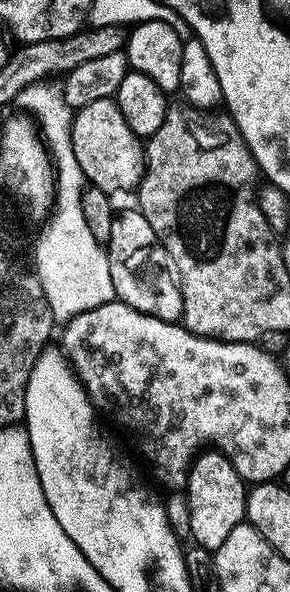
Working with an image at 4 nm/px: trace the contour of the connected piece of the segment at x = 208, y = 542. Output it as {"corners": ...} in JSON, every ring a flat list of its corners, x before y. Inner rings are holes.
{"corners":[[211,448,200,453,191,463,185,487,189,500,190,541,212,552,221,548,229,532,233,532,233,528,237,528,237,524,244,522,247,517,248,489,248,483,243,481,237,468,233,468,233,464,222,452]]}

